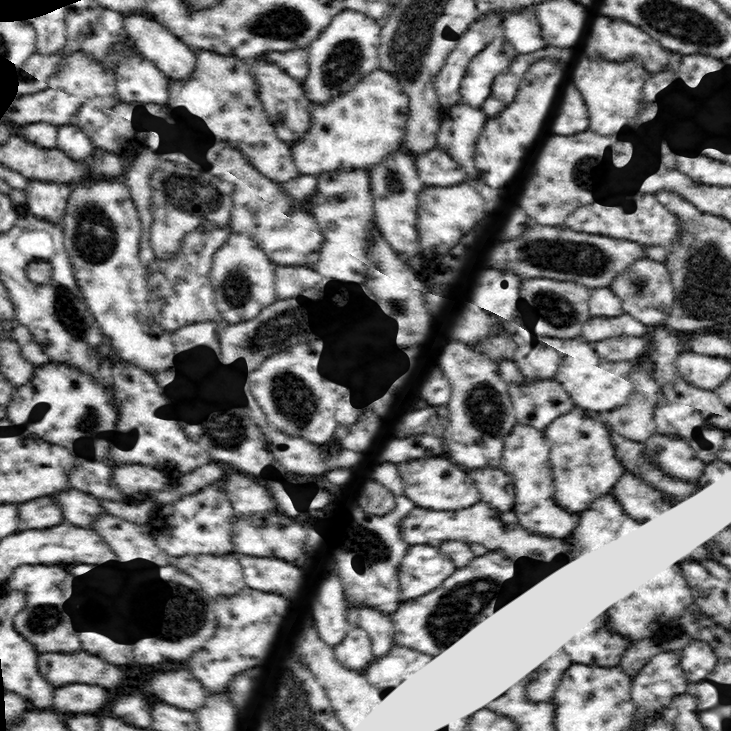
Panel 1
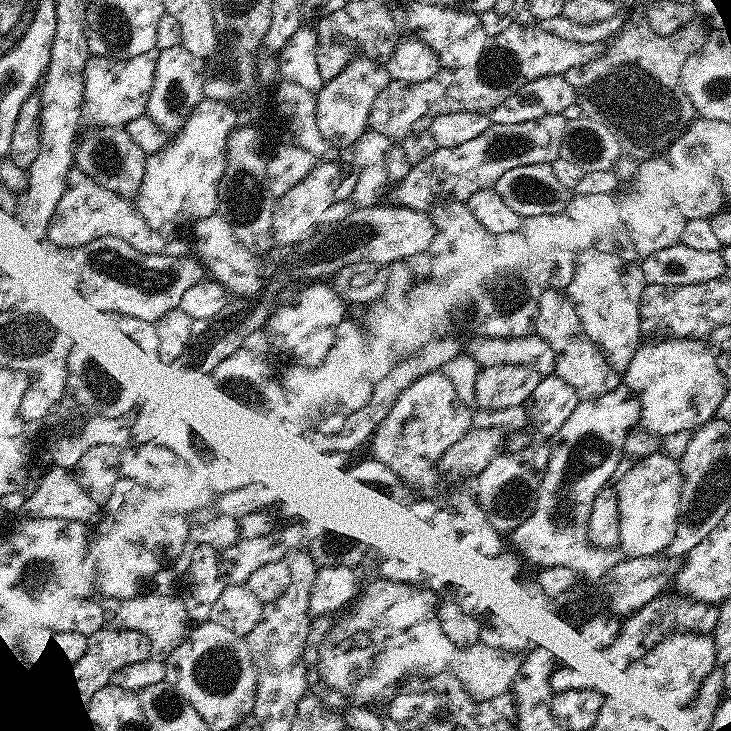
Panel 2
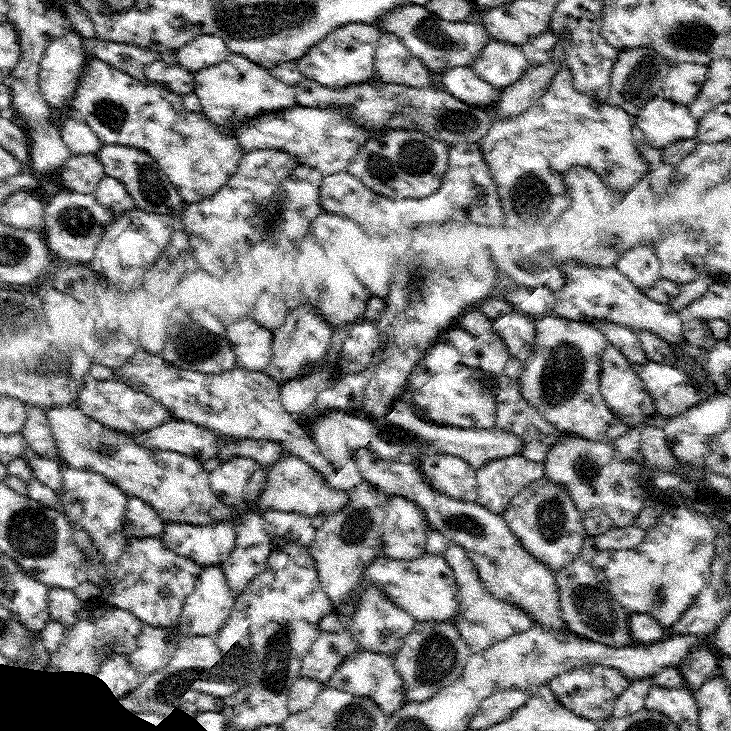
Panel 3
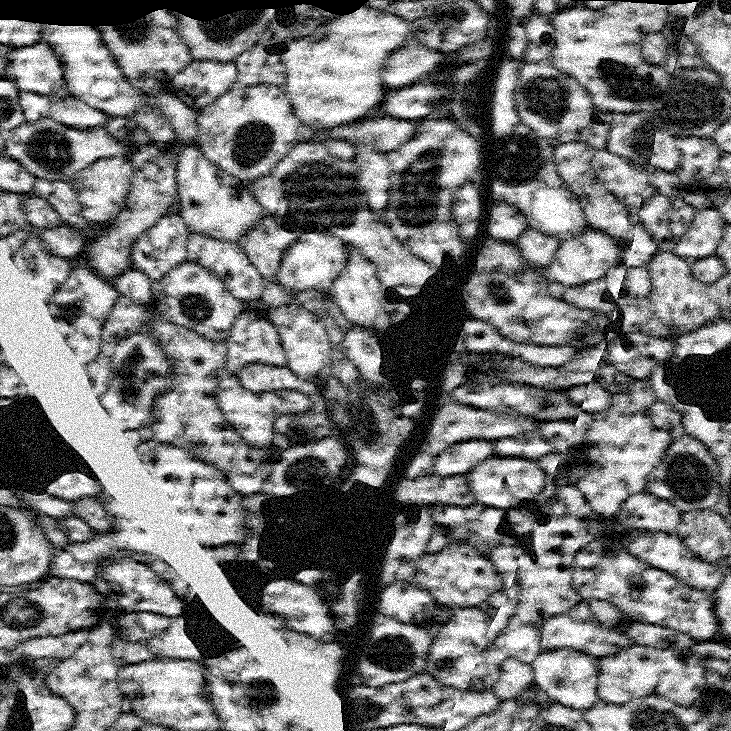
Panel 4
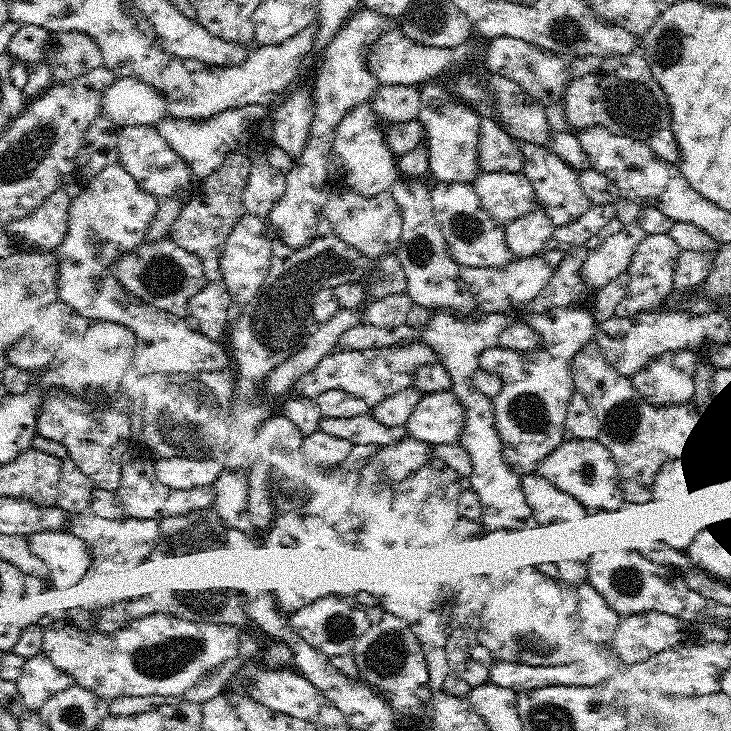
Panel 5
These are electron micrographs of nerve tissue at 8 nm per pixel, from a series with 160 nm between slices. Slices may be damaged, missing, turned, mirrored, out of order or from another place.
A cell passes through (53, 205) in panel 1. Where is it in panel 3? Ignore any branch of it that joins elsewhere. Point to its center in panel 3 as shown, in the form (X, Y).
(698, 667)

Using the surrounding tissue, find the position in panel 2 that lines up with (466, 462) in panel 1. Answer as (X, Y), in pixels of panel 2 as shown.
(509, 343)

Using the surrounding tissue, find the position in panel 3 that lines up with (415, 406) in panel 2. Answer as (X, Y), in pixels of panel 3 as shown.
(442, 287)

